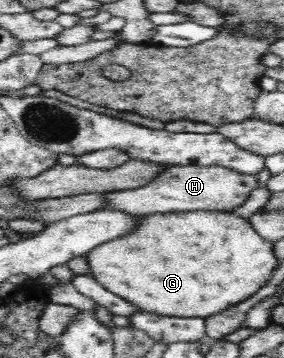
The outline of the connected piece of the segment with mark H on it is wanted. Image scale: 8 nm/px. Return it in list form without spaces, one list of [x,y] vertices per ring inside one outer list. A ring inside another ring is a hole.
[[[172,165],[148,182],[133,190],[104,193],[107,204],[104,210],[116,210],[132,215],[148,215],[154,212],[226,211],[242,207],[248,196],[259,188],[258,175],[249,175],[226,167],[206,165]]]

